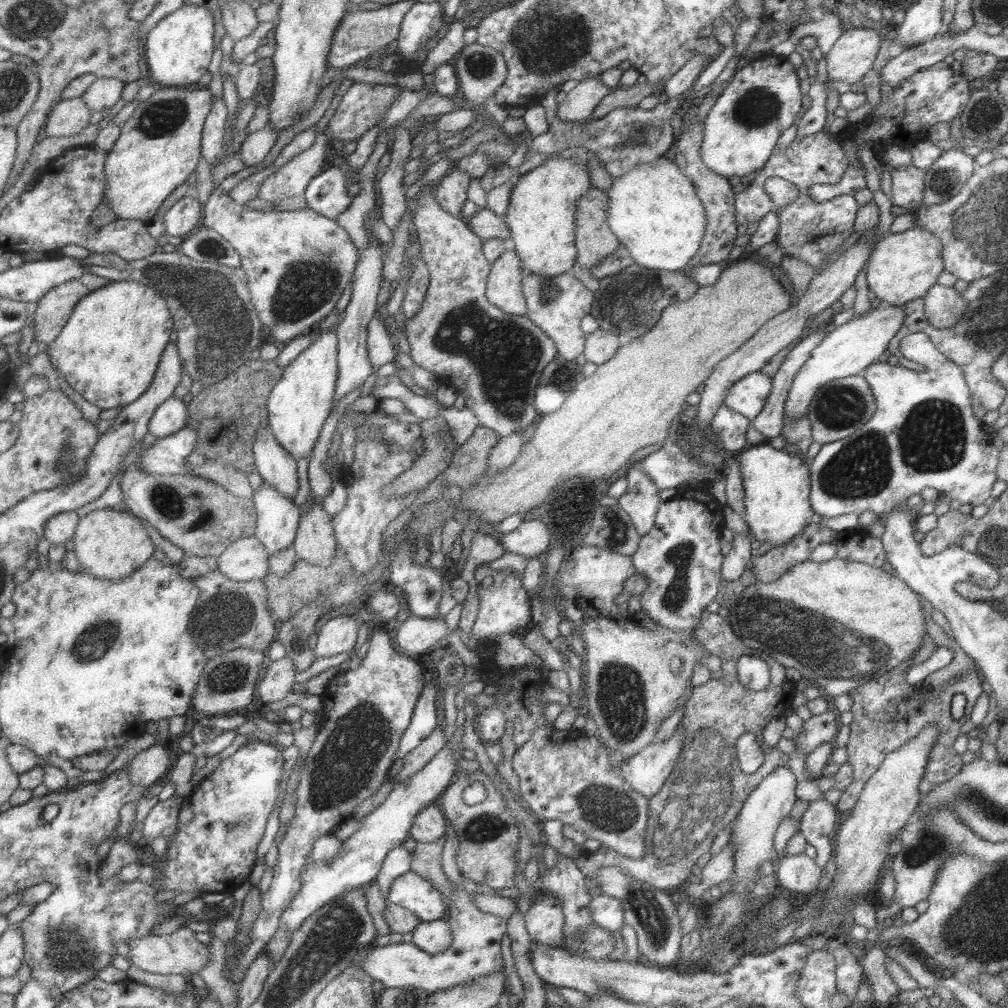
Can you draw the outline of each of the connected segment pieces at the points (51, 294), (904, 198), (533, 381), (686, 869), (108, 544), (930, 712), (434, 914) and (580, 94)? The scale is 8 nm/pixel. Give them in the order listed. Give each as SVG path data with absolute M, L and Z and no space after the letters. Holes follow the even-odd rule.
M88 272L81 278L66 282L50 290L38 303L31 320L34 341L49 346L71 318L77 303L94 290L107 286L112 281Z
M912 164L891 167L888 170L891 178L891 204L914 214L922 202L925 171Z
M430 188L418 198L412 224L420 246L419 257L429 272L429 282L419 310L408 319L398 319L394 326L404 330L413 364L432 373L435 383L453 387L465 401L467 410L473 412L477 424L495 433L497 441L521 434L540 417L534 408L534 391L543 366L557 354L553 341L526 315L511 316L486 299L486 278L492 263L483 256L483 240L468 227L466 220L446 213Z
M704 610L701 613L698 625L692 634L702 644L702 648L708 654L714 654L722 663L720 665L721 678L709 679L708 682L694 686L691 689L689 698L682 706L682 719L679 720L678 728L682 728L681 750L679 758L673 765L663 786L651 798L648 798L648 819L646 832L644 834L645 854L637 860L625 858L622 854L615 852L609 847L601 845L595 852L583 852L575 858L575 867L584 875L589 877L595 875L601 867L617 867L623 875L646 883L658 890L684 886L692 879L693 864L701 854L709 851L712 840L726 826L730 826L735 820L745 797L765 778L763 774L743 774L738 765L736 757L736 740L745 732L753 733L758 739L761 736L763 727L772 718L782 716L783 712L791 706L791 700L796 693L795 682L787 680L785 674L781 678L771 678L769 688L753 692L739 684L735 664L741 655L747 655L750 650L733 634L730 624L726 618Z
M114 507L94 510L81 517L80 525L74 538L83 569L97 578L122 579L130 577L155 554L155 544L145 528L145 524L129 514Z
M913 656L906 658L901 664L899 664L899 666L895 666L895 668L885 674L885 676L864 682L846 693L851 699L849 711L852 714L852 721L848 725L849 735L844 747L846 748L847 754L846 762L849 763L852 768L852 781L841 791L840 797L835 805L839 814L845 812L845 810L851 810L853 806L855 806L856 800L858 799L859 793L864 787L864 784L876 771L876 768L881 764L884 756L888 752L907 744L929 724L934 724L934 727L937 729L937 738L930 748L927 764L925 765L925 772L918 784L917 792L923 796L923 794L928 793L929 790L934 786L937 786L940 782L945 782L945 780L954 777L963 766L959 755L953 750L953 741L961 734L959 728L961 728L961 725L968 720L971 707L975 704L975 700L977 700L979 694L981 694L981 690L983 690L981 683L975 682L975 684L973 684L973 682L971 682L971 684L963 684L963 686L961 686L961 683L958 683L957 681L951 684L951 682L948 682L947 680L947 682L941 684L941 686L935 688L935 692L932 694L930 689L926 689L922 684L918 687L907 683L905 677L906 672L908 671L907 667L909 667L911 663L913 663ZM954 694L963 694L966 702L963 715L958 719L952 718L949 713L951 697Z
M415 872L397 876L385 895L386 903L405 908L424 922L444 918L445 904L440 892Z
M598 74L579 80L577 85L566 93L566 99L559 101L555 114L559 120L568 123L585 122L609 91L611 88L600 83Z

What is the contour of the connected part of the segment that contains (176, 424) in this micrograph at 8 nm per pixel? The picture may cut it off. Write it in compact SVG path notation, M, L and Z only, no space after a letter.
M173 394L164 404L159 406L150 423L150 434L157 440L179 433L187 427L189 410L182 399Z

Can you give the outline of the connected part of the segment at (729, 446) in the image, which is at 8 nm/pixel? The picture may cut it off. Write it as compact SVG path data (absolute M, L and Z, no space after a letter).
M722 405L711 419L711 438L718 440L725 452L741 452L748 446L745 441L745 432L750 425L749 419Z

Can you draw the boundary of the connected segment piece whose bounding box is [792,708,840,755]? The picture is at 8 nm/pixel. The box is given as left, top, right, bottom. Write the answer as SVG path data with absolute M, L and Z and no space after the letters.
M833 708L818 715L811 715L802 722L800 733L792 737L796 752L807 755L823 742L833 741L839 730L839 712Z

